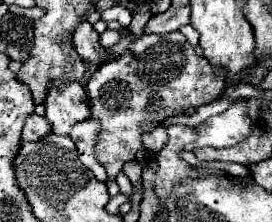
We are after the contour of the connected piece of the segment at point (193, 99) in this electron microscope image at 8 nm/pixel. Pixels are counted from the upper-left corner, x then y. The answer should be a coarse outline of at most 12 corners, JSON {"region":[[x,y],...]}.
{"region":[[181,31],[135,39],[87,83],[109,179],[223,73]]}

